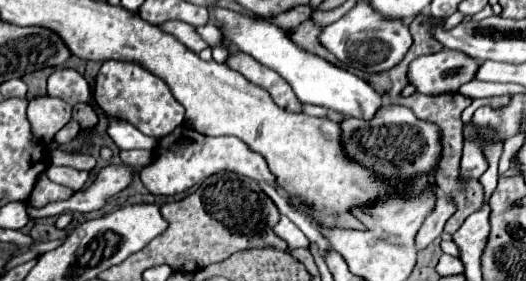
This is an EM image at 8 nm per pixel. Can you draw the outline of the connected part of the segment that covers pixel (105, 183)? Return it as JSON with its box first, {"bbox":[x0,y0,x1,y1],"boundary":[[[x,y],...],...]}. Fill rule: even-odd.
{"bbox":[29,164,133,218],"boundary":[[[109,164],[109,166],[105,166],[99,172],[97,180],[89,188],[75,192],[69,200],[47,204],[41,210],[35,210],[35,208],[29,206],[29,216],[43,218],[43,216],[53,216],[53,214],[63,214],[63,212],[91,212],[91,210],[99,210],[109,196],[121,192],[131,182],[131,174],[133,174],[131,166]]]}

